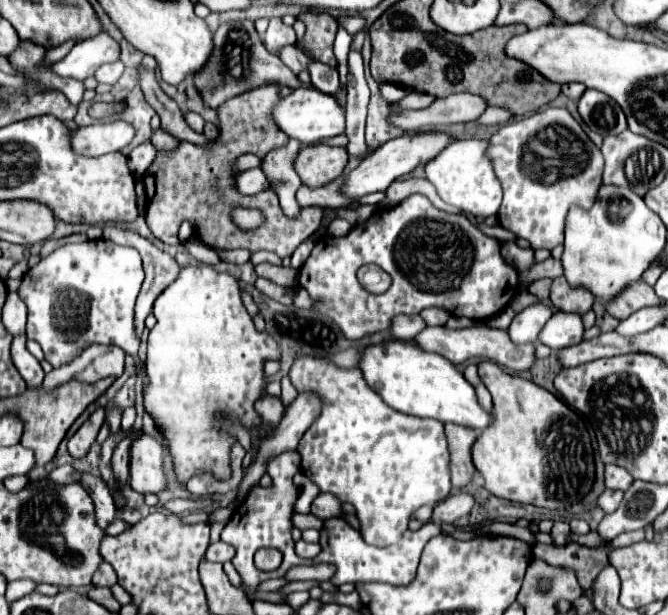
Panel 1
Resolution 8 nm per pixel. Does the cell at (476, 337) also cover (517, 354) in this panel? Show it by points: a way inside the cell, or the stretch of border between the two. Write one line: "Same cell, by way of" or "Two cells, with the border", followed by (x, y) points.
Same cell, by way of (496, 345)

